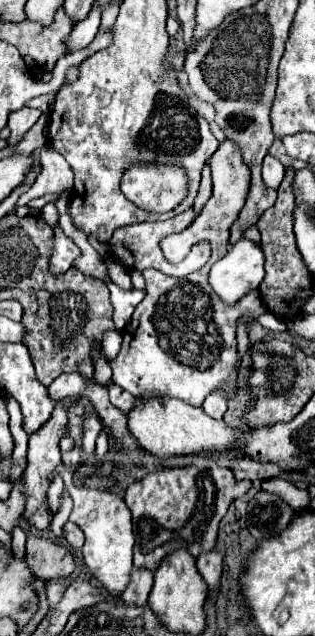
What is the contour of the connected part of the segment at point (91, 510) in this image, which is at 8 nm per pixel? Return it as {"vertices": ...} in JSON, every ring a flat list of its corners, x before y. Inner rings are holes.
{"vertices":[[63,463,56,468,54,475,60,475,73,503,73,511,69,515,69,521,79,525,85,533,85,545,83,545,83,559,89,567,91,575,99,583,99,587,109,597,119,597,129,581,131,581,131,569,133,569,133,543,135,535,131,529,131,513,125,505,125,501,117,493,99,493,95,489,79,489,73,484,74,468,67,467]]}

